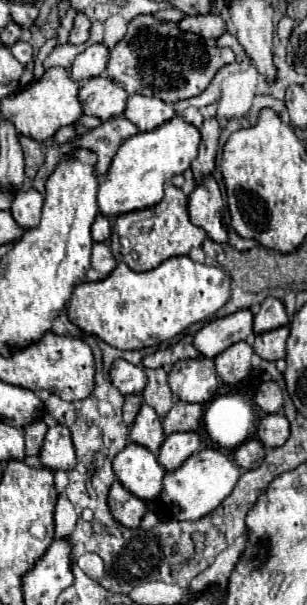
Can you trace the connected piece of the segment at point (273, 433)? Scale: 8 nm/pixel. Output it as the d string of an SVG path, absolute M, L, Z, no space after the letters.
M281 413L263 415L263 419L259 421L259 427L257 427L257 437L263 441L263 445L267 449L283 445L287 441L287 437L289 437L289 421L287 421L287 417L281 415Z

